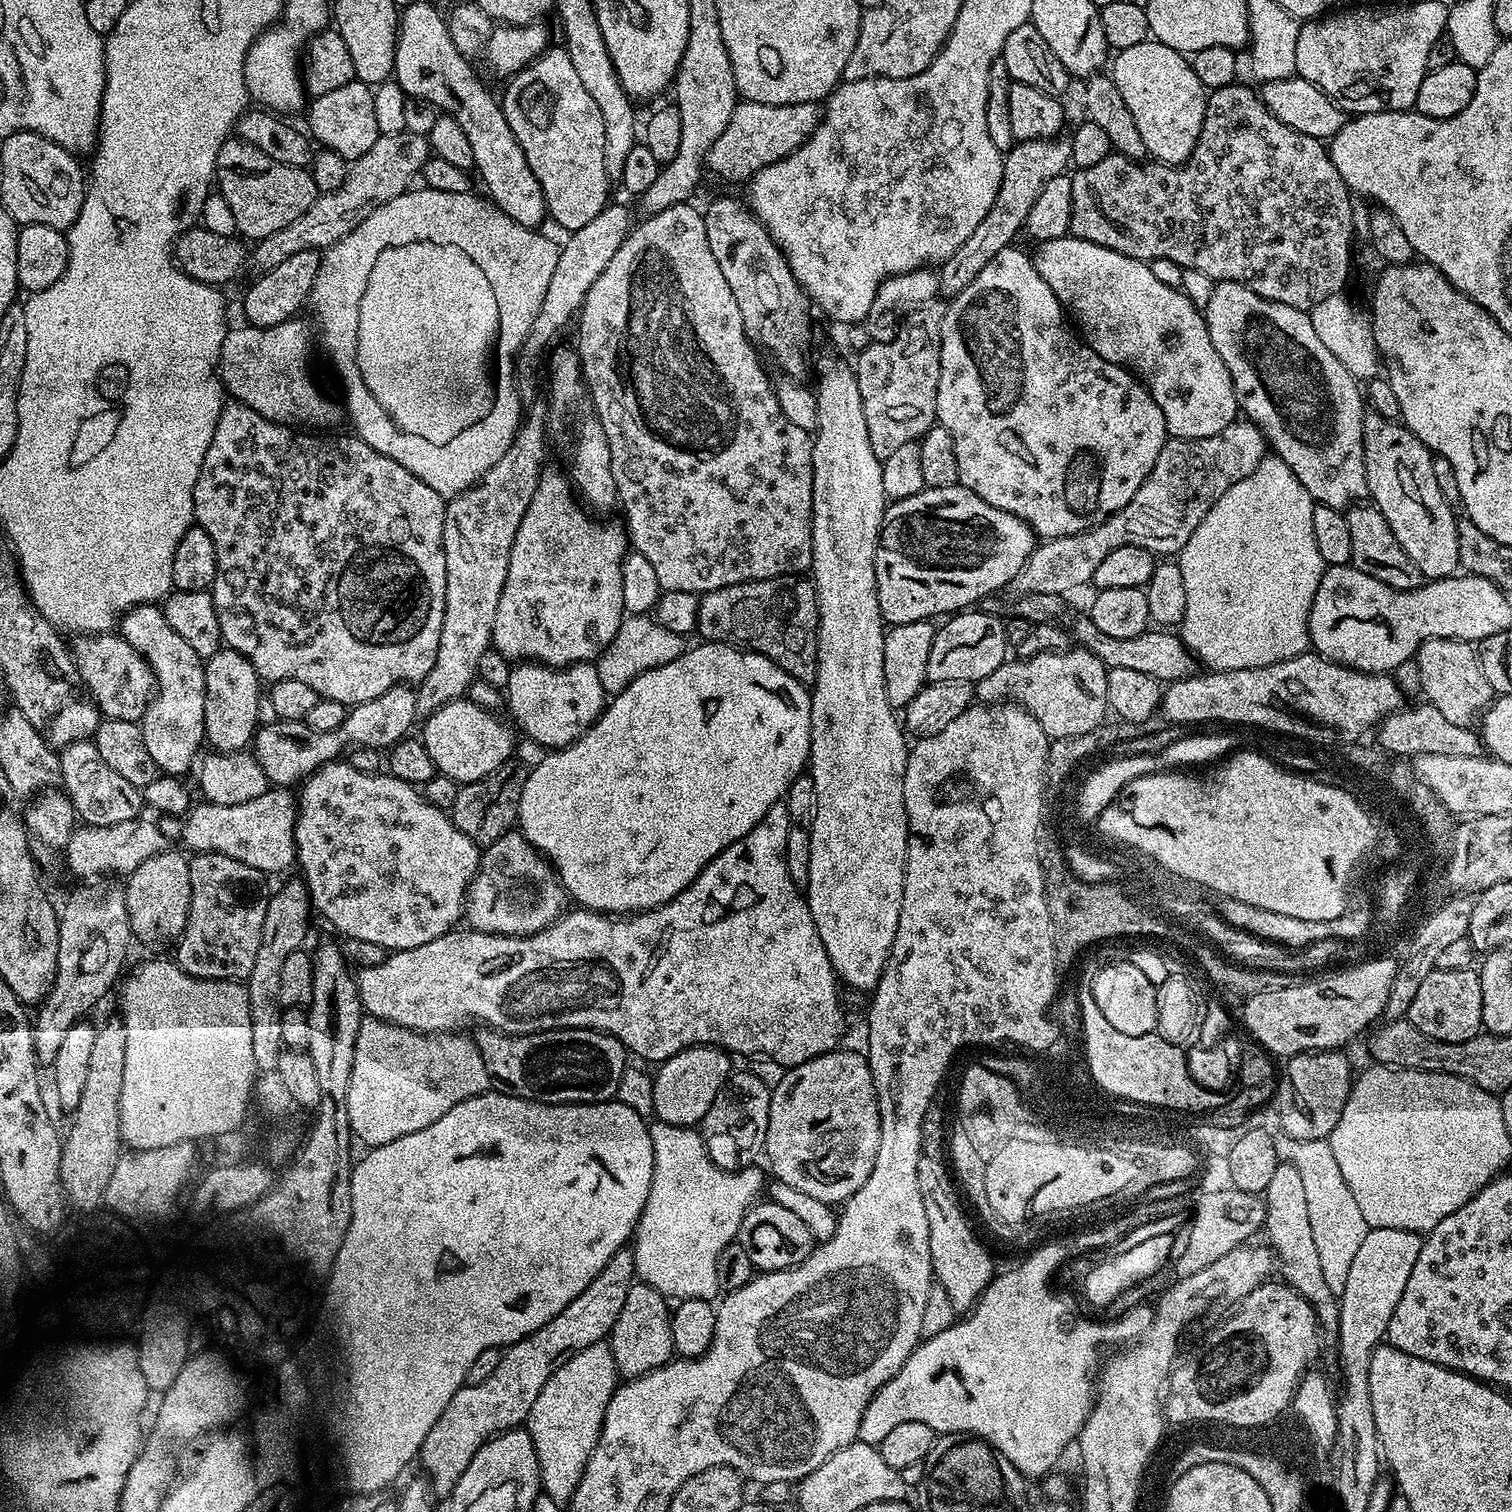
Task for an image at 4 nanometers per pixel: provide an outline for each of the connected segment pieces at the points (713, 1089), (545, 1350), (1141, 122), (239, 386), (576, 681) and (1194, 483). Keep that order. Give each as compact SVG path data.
M701 1046L687 1048L671 1056L654 1072L654 1116L674 1126L690 1128L699 1125L710 1110L718 1090L734 1071L733 1057L722 1048Z
M622 1247L610 1262L606 1262L598 1278L594 1278L594 1282L590 1282L590 1286L586 1286L586 1290L582 1290L582 1294L578 1294L562 1314L550 1318L542 1330L503 1349L498 1370L494 1370L490 1378L477 1384L465 1383L458 1394L448 1400L446 1410L442 1410L442 1418L438 1418L434 1430L426 1436L418 1457L419 1463L424 1463L428 1470L430 1483L437 1493L451 1493L458 1480L466 1474L470 1460L486 1441L501 1432L519 1428L527 1421L534 1401L538 1394L542 1394L542 1386L546 1386L550 1374L554 1374L558 1366L586 1350L586 1346L601 1343L611 1333L614 1322L618 1322L618 1314L622 1314L626 1294L630 1294L635 1276L632 1248Z
M1149 38L1116 52L1110 75L1138 126L1138 134L1142 134L1142 142L1146 142L1148 156L1162 164L1183 164L1198 142L1206 107L1206 90L1198 82L1189 57Z
M300 318L278 322L269 328L229 327L218 357L218 379L233 401L253 408L267 420L289 426L332 424L342 408L316 385L308 369L310 336Z
M520 662L513 667L508 679L506 708L512 711L515 727L519 731L521 728L544 750L565 748L575 742L603 714L605 707L606 693L602 682L598 682L598 670L592 662L569 664L567 668Z
M1237 418L1233 420L1226 430L1218 434L1210 434L1210 438L1198 438L1197 440L1178 440L1169 438L1165 440L1162 446L1162 454L1158 454L1158 462L1154 462L1154 470L1146 474L1146 482L1138 486L1138 494L1122 506L1113 516L1107 516L1098 526L1094 526L1085 532L1079 532L1073 536L1063 536L1053 540L1044 540L1037 543L1036 549L1030 554L1030 558L1018 570L1018 574L1012 579L1010 588L1016 594L1058 594L1064 596L1072 592L1075 588L1080 588L1085 583L1091 581L1094 570L1098 570L1099 564L1108 557L1113 550L1118 550L1118 546L1142 546L1146 550L1163 554L1163 552L1172 552L1179 554L1190 542L1190 534L1198 530L1198 522L1206 518L1210 506L1234 486L1234 482L1242 482L1254 470L1258 470L1260 464L1265 463L1266 456L1264 452L1269 451L1267 440L1260 433L1257 424L1252 423L1247 418Z

